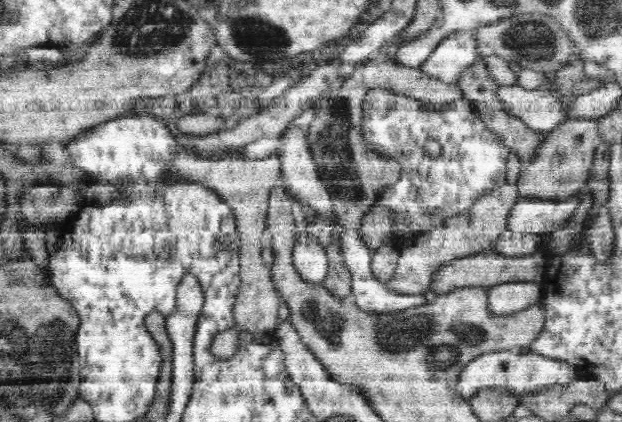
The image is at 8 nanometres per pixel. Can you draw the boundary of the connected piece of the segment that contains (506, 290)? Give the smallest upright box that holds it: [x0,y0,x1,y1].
[488,282,541,316]

